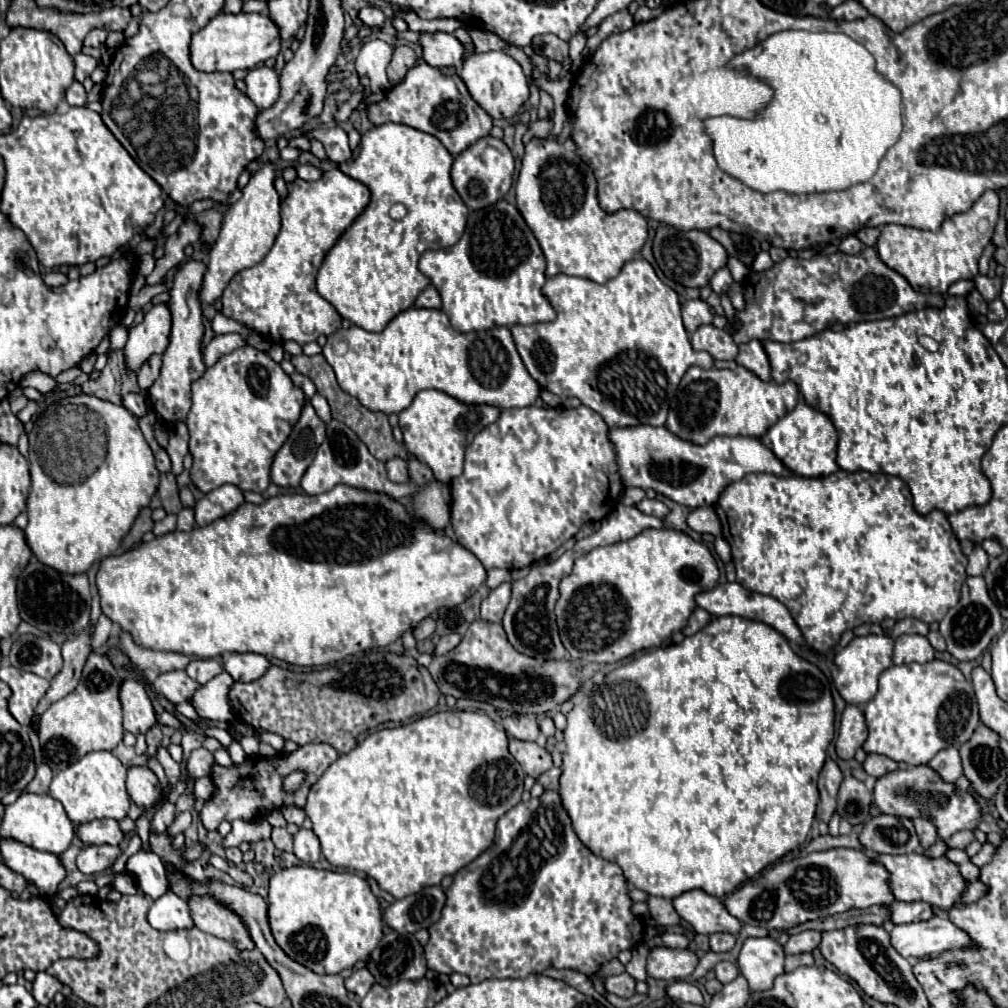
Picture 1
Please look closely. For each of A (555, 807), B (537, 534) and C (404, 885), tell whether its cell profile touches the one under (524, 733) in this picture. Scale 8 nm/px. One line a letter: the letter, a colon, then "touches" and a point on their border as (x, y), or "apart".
A: apart
B: apart
C: touches (503, 729)

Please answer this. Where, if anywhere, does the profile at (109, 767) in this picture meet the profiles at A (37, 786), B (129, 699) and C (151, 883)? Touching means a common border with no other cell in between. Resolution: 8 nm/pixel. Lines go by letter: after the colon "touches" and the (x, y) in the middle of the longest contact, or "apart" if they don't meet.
A: touches (50, 783)
B: apart
C: apart

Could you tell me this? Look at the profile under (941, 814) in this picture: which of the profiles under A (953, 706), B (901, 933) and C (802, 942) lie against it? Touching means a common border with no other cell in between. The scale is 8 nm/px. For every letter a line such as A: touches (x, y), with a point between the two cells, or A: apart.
A: touches (918, 765)
B: apart
C: apart

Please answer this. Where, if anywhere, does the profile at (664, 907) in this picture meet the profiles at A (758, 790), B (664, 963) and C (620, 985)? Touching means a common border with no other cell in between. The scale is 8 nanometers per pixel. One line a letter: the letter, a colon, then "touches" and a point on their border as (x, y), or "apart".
A: touches (661, 896)
B: apart
C: apart

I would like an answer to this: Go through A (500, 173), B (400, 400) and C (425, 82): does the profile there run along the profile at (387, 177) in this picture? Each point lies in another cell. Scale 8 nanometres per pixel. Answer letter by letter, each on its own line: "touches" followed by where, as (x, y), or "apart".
A: touches (456, 189)
B: touches (386, 323)
C: touches (419, 130)

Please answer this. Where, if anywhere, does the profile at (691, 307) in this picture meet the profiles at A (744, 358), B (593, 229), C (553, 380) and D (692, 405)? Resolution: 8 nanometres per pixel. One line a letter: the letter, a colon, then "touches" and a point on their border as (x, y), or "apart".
A: apart
B: apart
C: touches (682, 321)
D: apart

